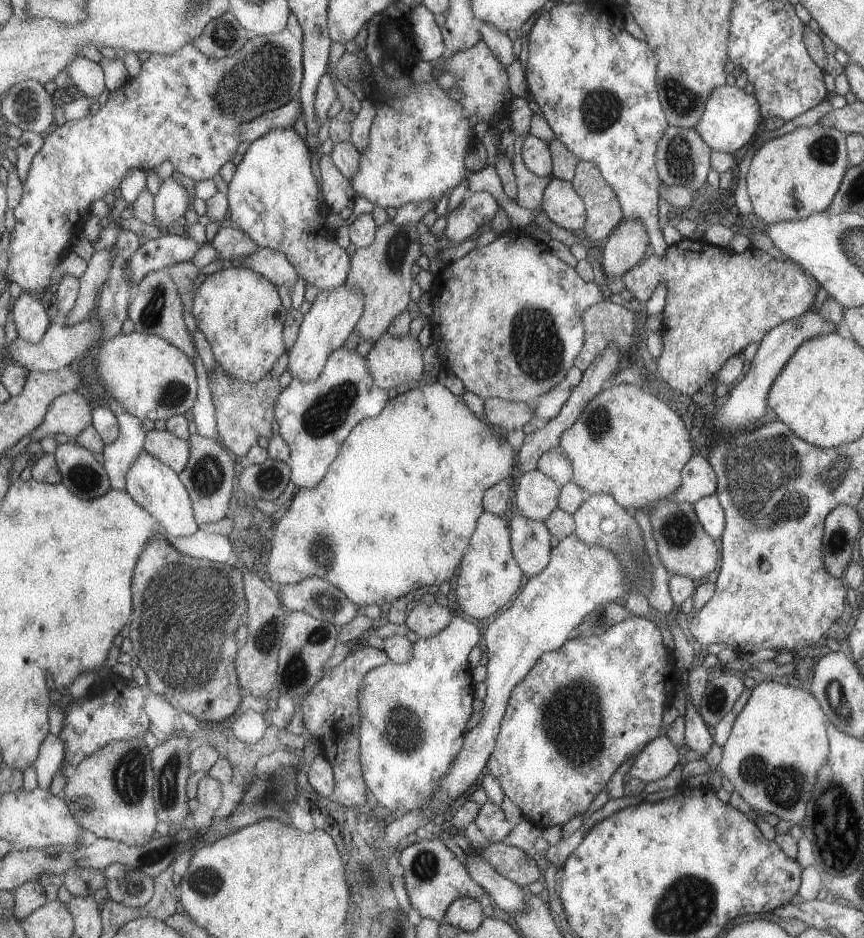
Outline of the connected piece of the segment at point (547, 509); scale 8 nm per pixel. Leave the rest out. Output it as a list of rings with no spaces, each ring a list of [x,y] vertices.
[[[537,468],[533,471],[522,473],[519,477],[519,481],[514,485],[517,487],[515,491],[515,500],[519,515],[529,518],[529,520],[543,521],[554,508],[558,507],[558,496],[560,493],[560,487],[556,482],[553,482],[549,476],[545,476],[543,472]]]

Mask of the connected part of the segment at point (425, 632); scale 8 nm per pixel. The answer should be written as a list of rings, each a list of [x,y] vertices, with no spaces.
[[[423,600],[413,605],[406,616],[405,624],[419,638],[431,638],[443,632],[452,622],[452,616],[447,607],[440,606],[437,602]]]

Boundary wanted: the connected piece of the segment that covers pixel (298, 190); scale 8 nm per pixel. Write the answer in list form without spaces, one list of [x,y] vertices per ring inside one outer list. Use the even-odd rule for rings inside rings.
[[[293,126],[271,129],[252,140],[236,165],[231,181],[227,183],[225,196],[229,206],[228,220],[232,226],[249,236],[257,246],[284,253],[296,273],[301,276],[301,280],[309,282],[318,291],[333,290],[344,284],[351,265],[349,254],[339,248],[334,240],[327,240],[331,233],[329,212],[324,204],[323,192],[311,174],[309,151],[307,142],[300,138]]]

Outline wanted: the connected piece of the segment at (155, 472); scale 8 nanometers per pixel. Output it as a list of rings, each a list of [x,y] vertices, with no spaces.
[[[145,450],[139,452],[125,474],[125,492],[160,522],[160,527],[166,536],[189,536],[197,530],[191,497],[188,495],[188,489],[184,487],[183,482],[179,482],[179,479],[172,468]]]

